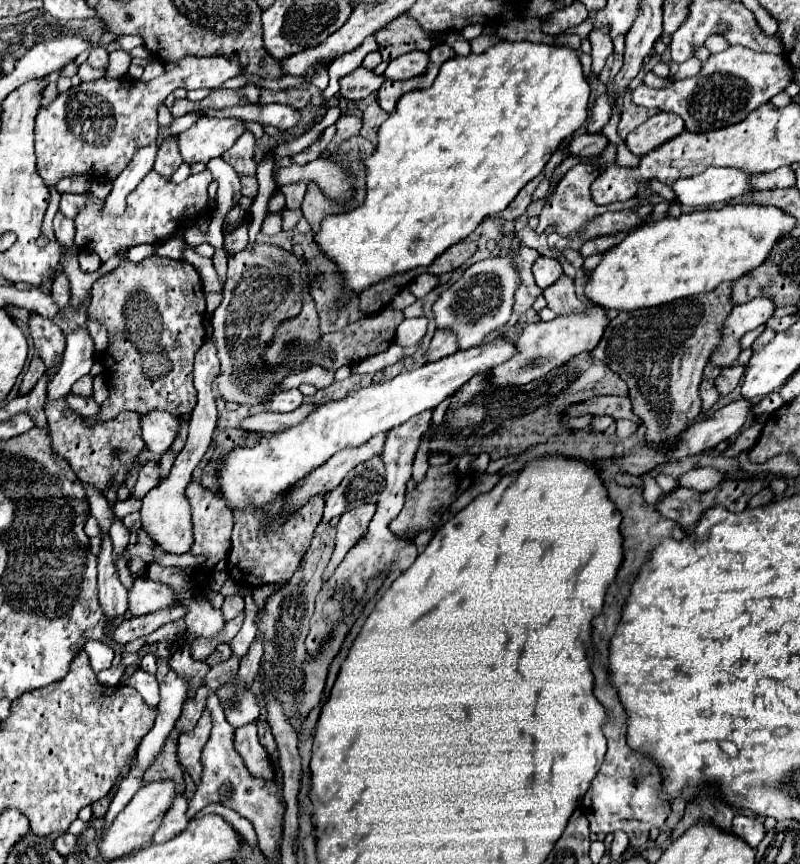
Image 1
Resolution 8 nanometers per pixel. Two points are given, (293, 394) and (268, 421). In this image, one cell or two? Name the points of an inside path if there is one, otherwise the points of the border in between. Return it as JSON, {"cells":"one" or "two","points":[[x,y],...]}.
{"cells":"two","points":[[267,408],[275,412],[287,413],[299,409],[305,402]]}

